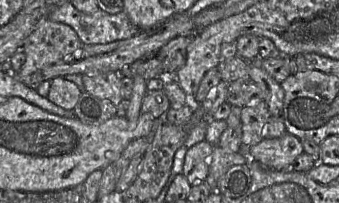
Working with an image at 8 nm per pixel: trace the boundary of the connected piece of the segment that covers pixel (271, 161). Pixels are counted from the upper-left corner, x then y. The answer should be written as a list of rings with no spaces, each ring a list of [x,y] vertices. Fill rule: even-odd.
[[[285,133],[279,138],[266,139],[263,138],[257,145],[249,148],[249,156],[257,161],[265,169],[275,171],[291,170],[291,165],[295,159],[304,152],[299,138]]]

